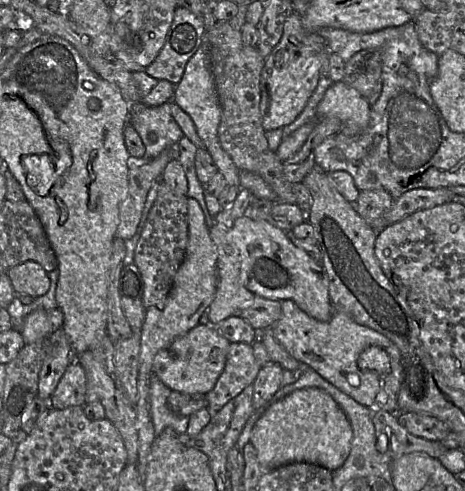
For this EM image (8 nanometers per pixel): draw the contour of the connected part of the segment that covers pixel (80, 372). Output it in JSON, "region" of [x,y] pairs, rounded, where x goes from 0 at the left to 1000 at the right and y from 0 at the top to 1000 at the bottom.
{"region":[[[157,731],[110,804],[105,829],[116,833],[140,833],[155,827],[181,829],[185,796],[183,754],[163,731]]]}

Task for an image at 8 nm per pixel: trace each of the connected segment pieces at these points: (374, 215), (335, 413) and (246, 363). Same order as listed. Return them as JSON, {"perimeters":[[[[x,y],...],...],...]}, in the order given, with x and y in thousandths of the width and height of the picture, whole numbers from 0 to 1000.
{"perimeters":[[[[828,387],[774,389],[761,413],[770,436],[809,470],[826,466],[824,438],[841,424],[847,405]]],[[[673,788],[641,792],[566,829],[568,841],[546,866],[535,900],[551,912],[563,953],[589,955],[622,943],[660,941],[718,959],[748,933],[759,894],[755,864],[697,794]]],[[[495,699],[486,741],[462,788],[441,807],[454,841],[475,835],[531,786],[544,784],[561,745],[553,739],[542,701]]]]}

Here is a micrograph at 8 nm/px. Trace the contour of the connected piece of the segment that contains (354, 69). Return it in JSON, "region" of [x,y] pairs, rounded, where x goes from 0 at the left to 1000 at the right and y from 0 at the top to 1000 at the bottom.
{"region":[[[785,100],[761,110],[742,126],[733,163],[768,183],[796,214],[809,210],[822,183],[819,114],[813,102]]]}

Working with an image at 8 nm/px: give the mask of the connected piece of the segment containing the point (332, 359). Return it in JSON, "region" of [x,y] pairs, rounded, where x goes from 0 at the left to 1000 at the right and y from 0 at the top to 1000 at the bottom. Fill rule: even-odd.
{"region":[[[606,611],[604,623],[604,646],[581,670],[628,727],[794,833],[856,841],[854,811],[867,776],[867,745],[860,713],[837,688],[766,658],[738,635],[718,633],[708,654],[692,656],[658,640],[628,611]],[[796,705],[817,707],[834,719],[841,743],[834,762],[781,756],[770,747],[772,723]]]}

